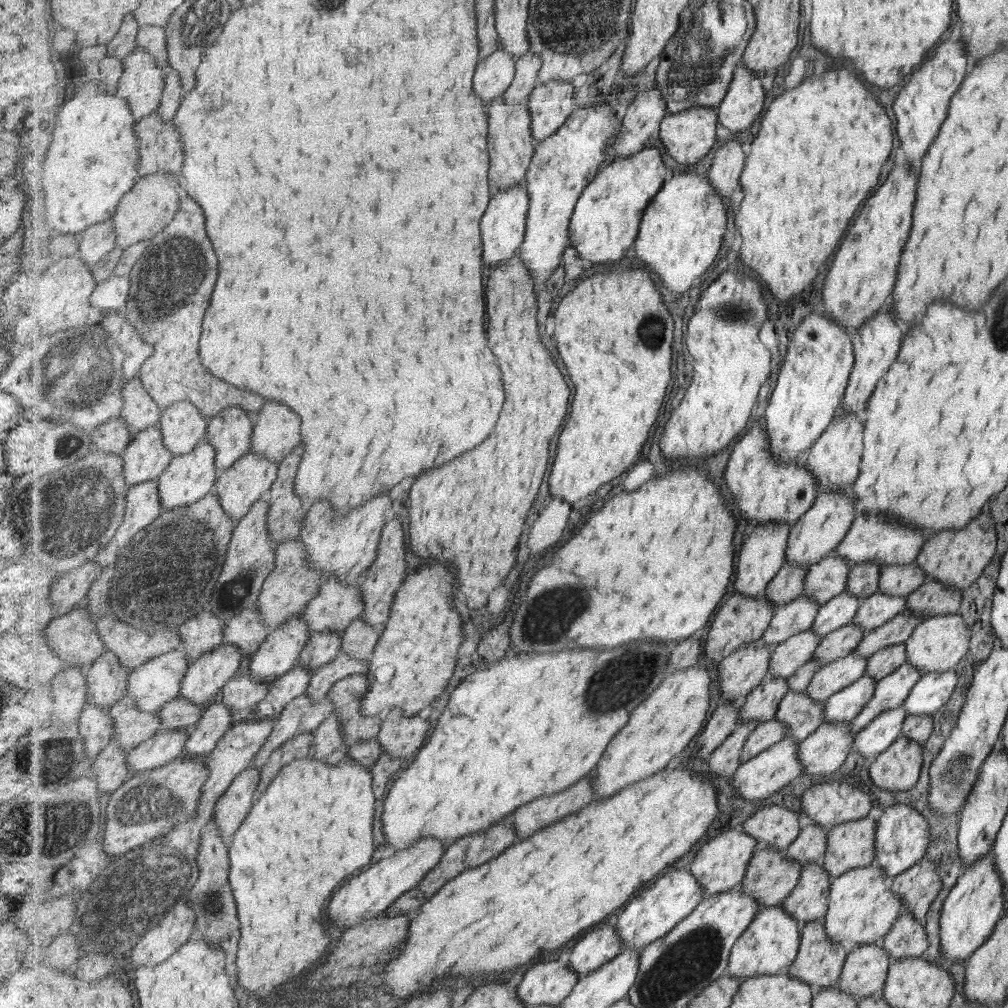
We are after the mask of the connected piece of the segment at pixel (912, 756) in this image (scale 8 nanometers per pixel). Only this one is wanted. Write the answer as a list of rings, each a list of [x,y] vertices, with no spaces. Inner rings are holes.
[[[902,735],[869,764],[872,782],[889,792],[909,790],[917,782],[921,770],[921,744]]]

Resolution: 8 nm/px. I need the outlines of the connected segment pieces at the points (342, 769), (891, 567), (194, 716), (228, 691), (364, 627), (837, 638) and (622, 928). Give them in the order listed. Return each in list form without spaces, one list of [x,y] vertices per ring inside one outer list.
[[[311,753],[305,758],[293,760],[282,768],[275,780],[269,785],[269,788],[254,802],[250,815],[236,830],[229,850],[231,862],[230,883],[232,888],[235,888],[235,898],[239,900],[239,918],[241,918],[241,924],[243,924],[243,938],[241,938],[241,944],[239,944],[239,962],[237,962],[237,968],[239,968],[237,981],[241,980],[241,986],[245,986],[245,990],[253,992],[259,1000],[263,1000],[263,1002],[271,1000],[271,996],[275,994],[275,990],[279,986],[283,986],[287,982],[293,982],[293,980],[301,980],[299,976],[305,970],[317,966],[315,964],[319,964],[319,958],[323,958],[327,954],[327,946],[331,942],[329,928],[325,924],[327,902],[331,900],[337,886],[341,886],[345,882],[345,878],[349,878],[351,874],[355,874],[359,868],[367,866],[373,860],[373,854],[375,854],[375,838],[373,838],[375,804],[377,804],[377,799],[374,793],[372,769],[364,767],[356,760],[345,760],[337,765],[330,765],[319,760],[316,756],[314,757]]]
[[[887,564],[880,568],[879,591],[889,596],[907,596],[915,591],[926,577],[918,564]]]
[[[177,697],[169,701],[159,711],[163,729],[187,729],[198,724],[209,704],[195,704],[187,697]]]
[[[249,673],[233,677],[224,687],[217,701],[230,706],[232,713],[259,704],[270,691],[266,682],[256,681]]]
[[[363,617],[355,619],[341,636],[341,653],[347,653],[354,659],[370,661],[382,631],[383,627],[370,625]]]
[[[852,622],[823,637],[819,648],[814,652],[813,658],[818,660],[818,664],[822,668],[834,660],[849,656],[849,653],[854,652],[859,644],[862,644],[866,634],[867,631],[862,630],[858,624]]]
[[[669,869],[663,877],[653,885],[645,886],[643,892],[631,901],[631,904],[619,915],[616,924],[618,935],[622,937],[624,947],[642,950],[663,938],[678,927],[683,920],[698,908],[704,898],[703,885],[691,870]]]

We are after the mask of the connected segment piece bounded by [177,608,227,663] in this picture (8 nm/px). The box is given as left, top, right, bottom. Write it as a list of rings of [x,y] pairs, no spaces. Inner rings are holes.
[[[207,608],[177,626],[182,634],[183,649],[188,652],[188,659],[191,660],[191,663],[203,653],[209,652],[223,643],[226,623],[226,620],[222,620],[219,615]]]

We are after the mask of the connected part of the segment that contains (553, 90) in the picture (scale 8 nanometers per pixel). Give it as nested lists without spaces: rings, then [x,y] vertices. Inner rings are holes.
[[[552,80],[532,92],[528,102],[532,116],[535,146],[553,136],[577,110],[575,88],[571,81]]]

